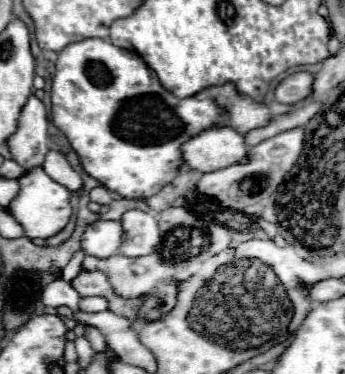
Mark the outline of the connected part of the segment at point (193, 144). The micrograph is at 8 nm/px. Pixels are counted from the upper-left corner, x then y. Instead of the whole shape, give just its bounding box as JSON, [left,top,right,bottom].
[183,126,247,172]

